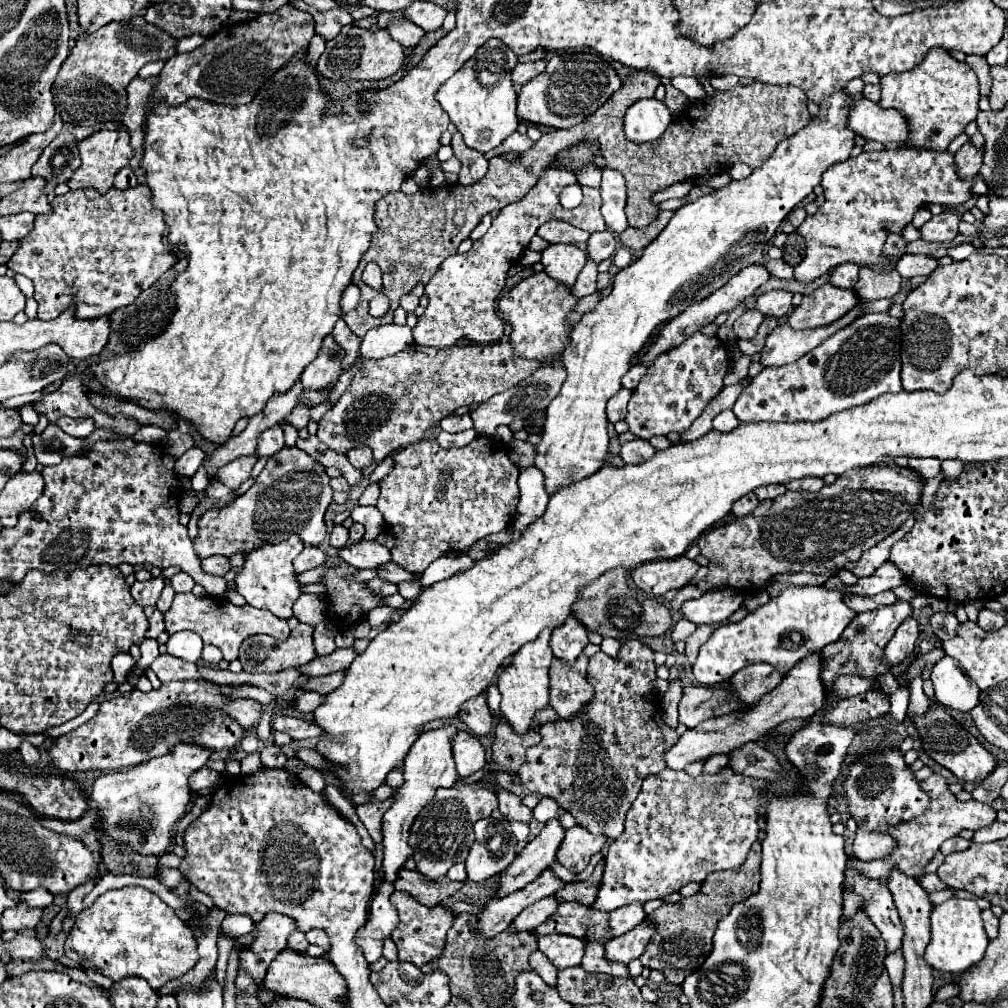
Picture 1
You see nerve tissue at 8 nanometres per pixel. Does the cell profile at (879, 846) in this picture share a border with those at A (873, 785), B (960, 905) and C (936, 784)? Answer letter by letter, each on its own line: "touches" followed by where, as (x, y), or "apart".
A: touches (872, 831)
B: apart
C: touches (885, 855)

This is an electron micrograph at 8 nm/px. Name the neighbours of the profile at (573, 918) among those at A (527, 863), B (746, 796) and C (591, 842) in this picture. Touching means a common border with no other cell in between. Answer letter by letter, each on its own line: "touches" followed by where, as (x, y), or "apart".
A: apart
B: touches (598, 910)
C: apart

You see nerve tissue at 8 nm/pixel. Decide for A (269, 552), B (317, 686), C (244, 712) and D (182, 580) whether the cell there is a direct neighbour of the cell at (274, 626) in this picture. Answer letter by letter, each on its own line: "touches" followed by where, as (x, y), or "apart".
A: touches (267, 610)
B: apart
C: apart
D: touches (183, 592)

